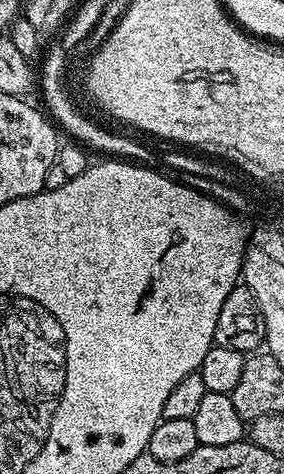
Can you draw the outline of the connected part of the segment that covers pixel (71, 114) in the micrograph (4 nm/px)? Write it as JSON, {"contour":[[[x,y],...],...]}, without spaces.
{"contour":[[[51,45],[48,47],[43,61],[41,63],[41,71],[39,67],[39,74],[37,77],[37,85],[38,88],[43,91],[43,99],[47,105],[45,106],[46,112],[50,117],[51,121],[55,123],[55,125],[62,130],[62,132],[66,135],[70,140],[78,143],[80,146],[86,147],[88,150],[92,152],[105,153],[107,157],[112,157],[115,159],[126,159],[135,163],[145,163],[149,160],[149,153],[145,146],[141,145],[139,142],[129,139],[123,135],[119,135],[97,123],[95,123],[91,118],[87,117],[82,111],[77,107],[69,89],[69,85],[67,83],[67,65],[69,63],[69,53],[65,49],[58,49],[57,46]]]}

